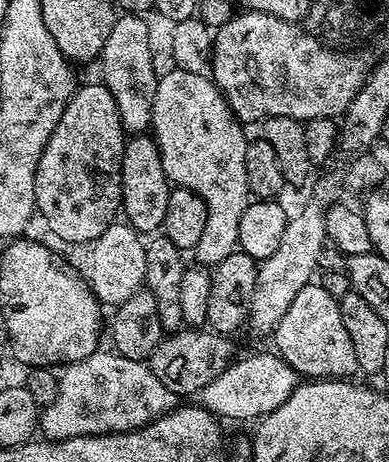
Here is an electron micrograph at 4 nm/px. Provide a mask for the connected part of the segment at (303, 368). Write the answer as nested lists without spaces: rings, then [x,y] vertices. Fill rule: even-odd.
[[[319,282],[308,283],[295,295],[294,302],[290,303],[290,308],[276,326],[275,338],[275,351],[301,377],[343,380],[360,372],[350,334],[346,334],[342,322],[340,302],[326,294]]]

